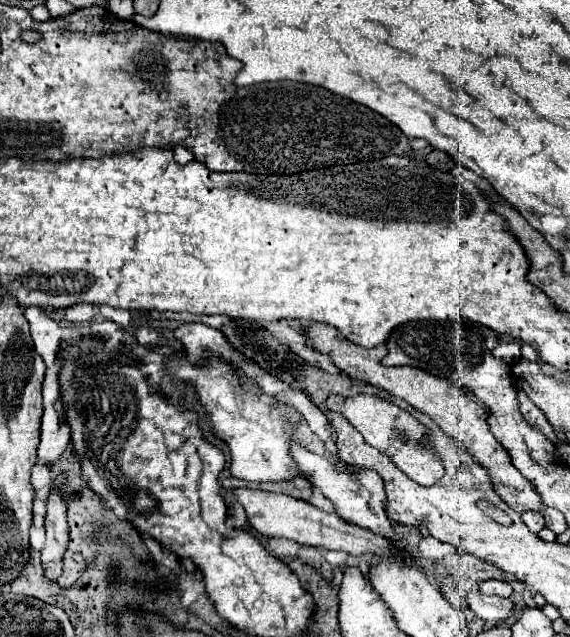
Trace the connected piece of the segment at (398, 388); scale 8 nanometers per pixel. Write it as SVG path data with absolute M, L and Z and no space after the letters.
M314 323L312 327L306 329L306 335L312 341L312 347L318 349L320 353L330 355L342 373L350 375L352 379L366 381L378 389L386 389L390 395L408 401L416 411L426 413L432 421L436 421L448 437L466 445L466 449L470 449L470 453L478 459L478 463L482 463L482 467L490 473L496 493L510 509L514 509L520 515L524 511L542 511L544 505L540 503L540 495L534 491L532 483L520 475L520 471L512 465L506 449L490 433L486 423L486 417L488 417L486 407L476 403L466 391L462 391L460 385L456 385L454 381L430 375L418 367L384 367L382 357L386 355L386 347L372 347L372 349L360 347L352 343L350 339L346 339L336 327L326 323Z

